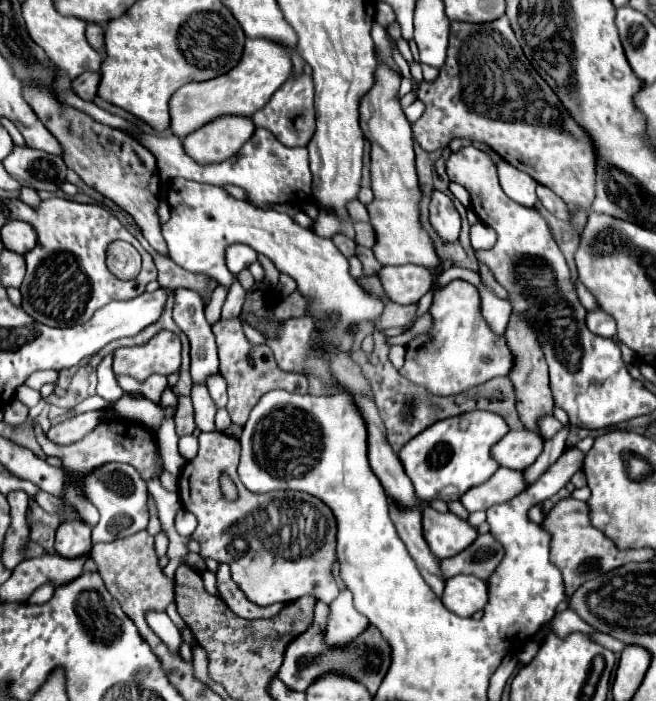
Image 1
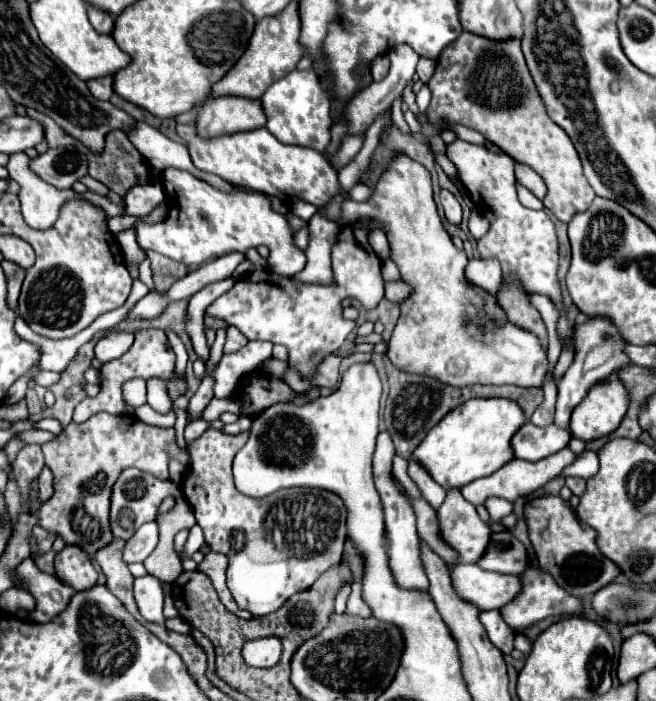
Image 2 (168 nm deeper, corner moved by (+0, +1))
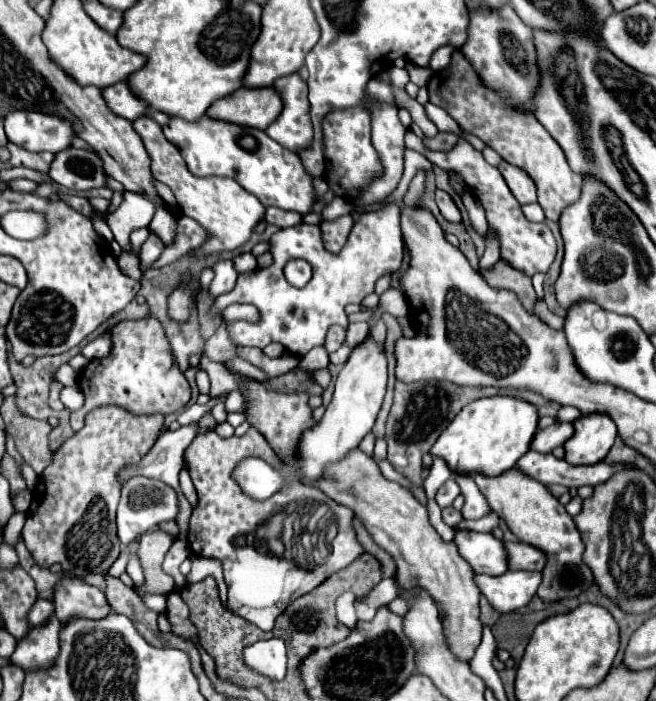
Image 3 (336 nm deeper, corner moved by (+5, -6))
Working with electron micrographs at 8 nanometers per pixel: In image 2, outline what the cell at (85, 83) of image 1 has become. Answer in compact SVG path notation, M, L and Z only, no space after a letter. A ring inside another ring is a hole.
M99 77L97 81L87 81L87 85L89 85L89 91L93 91L93 97L103 99L103 101L109 101L111 95L115 93L113 77Z

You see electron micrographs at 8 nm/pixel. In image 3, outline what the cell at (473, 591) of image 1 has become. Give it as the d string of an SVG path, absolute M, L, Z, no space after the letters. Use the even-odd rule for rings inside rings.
M506 572L502 576L476 576L476 586L490 606L508 614L530 602L540 584L540 572Z

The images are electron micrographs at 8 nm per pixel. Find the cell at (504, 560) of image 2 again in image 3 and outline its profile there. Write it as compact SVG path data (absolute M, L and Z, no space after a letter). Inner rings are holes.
M506 542L504 546L508 554L508 570L540 572L544 568L546 556L538 548L524 542Z

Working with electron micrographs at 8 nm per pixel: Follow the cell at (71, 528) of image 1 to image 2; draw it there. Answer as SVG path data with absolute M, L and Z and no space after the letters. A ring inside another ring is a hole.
M67 545L55 557L55 573L59 581L73 587L73 591L87 591L97 585L97 571L91 565L91 559L81 553L81 549Z

